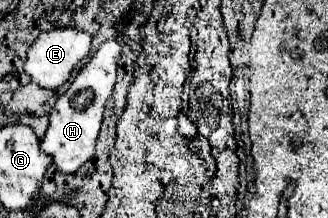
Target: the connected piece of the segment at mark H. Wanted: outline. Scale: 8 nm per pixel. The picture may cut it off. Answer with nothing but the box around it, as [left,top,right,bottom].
[40,41,122,173]

